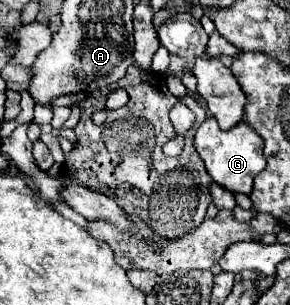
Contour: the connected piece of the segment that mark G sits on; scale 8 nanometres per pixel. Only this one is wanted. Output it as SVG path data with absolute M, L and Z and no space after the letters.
M206 118L194 136L196 150L206 164L210 178L232 194L250 194L254 178L266 168L266 158L262 154L262 138L246 124L240 122L230 130L220 130L214 118Z

